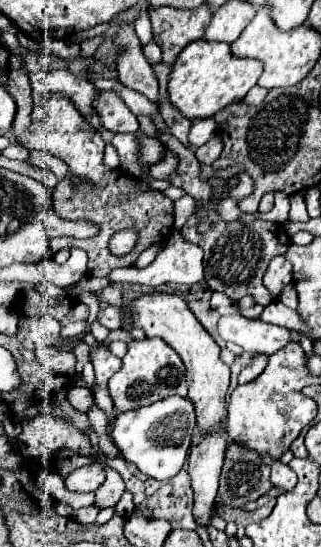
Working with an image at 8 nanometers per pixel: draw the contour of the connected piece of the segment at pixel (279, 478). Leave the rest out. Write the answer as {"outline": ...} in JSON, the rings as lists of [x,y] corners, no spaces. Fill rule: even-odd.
{"outline":[[[268,454],[261,456],[263,463],[271,467],[271,482],[279,488],[285,488],[285,490],[293,490],[295,484],[297,484],[297,474],[287,466],[287,464],[281,464],[277,460],[273,461]]]}

